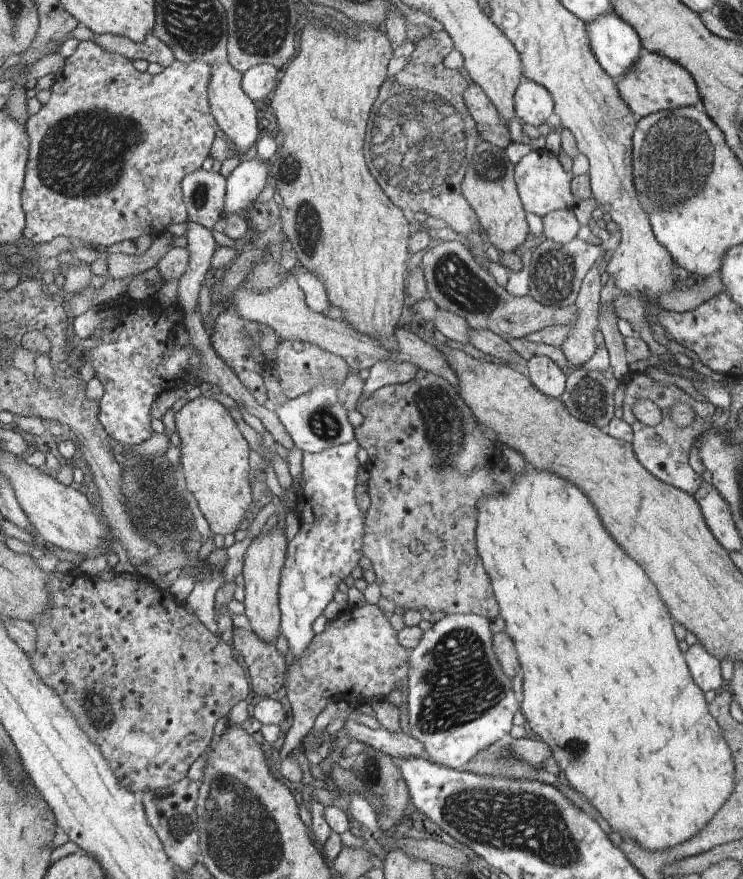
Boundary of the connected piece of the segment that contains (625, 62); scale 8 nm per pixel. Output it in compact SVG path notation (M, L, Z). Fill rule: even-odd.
M615 12L586 22L592 52L615 79L622 79L640 56L643 47L636 31Z

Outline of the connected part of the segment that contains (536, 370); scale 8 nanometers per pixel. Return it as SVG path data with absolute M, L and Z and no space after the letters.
M533 356L527 362L531 383L546 396L558 399L564 392L567 376L564 371L547 356Z

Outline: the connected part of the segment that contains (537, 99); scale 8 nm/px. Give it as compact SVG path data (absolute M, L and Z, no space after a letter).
M525 77L515 92L514 102L517 119L532 126L545 126L555 107L550 92Z

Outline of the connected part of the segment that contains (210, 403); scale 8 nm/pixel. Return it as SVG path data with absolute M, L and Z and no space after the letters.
M200 395L175 414L176 430L181 438L181 467L187 483L184 485L198 502L212 535L234 534L242 528L242 520L252 504L248 482L248 442L236 428L228 410L213 398Z

